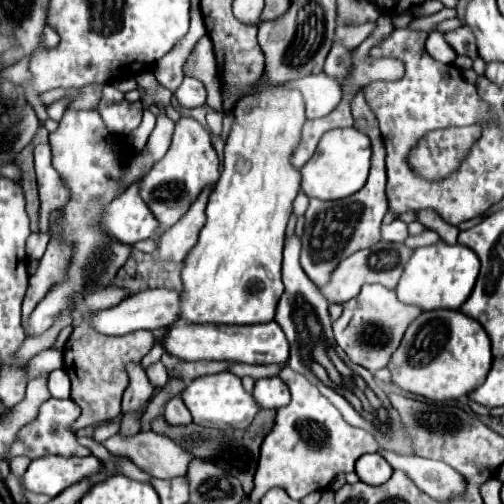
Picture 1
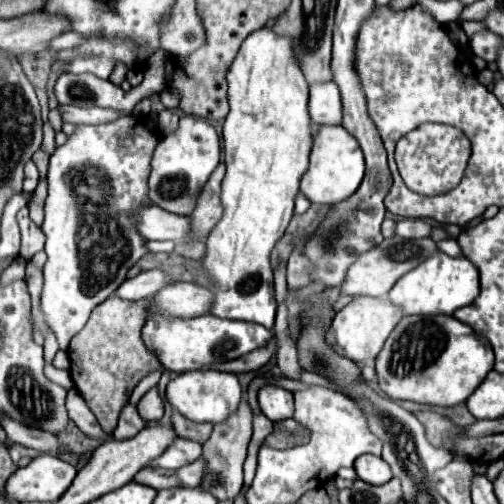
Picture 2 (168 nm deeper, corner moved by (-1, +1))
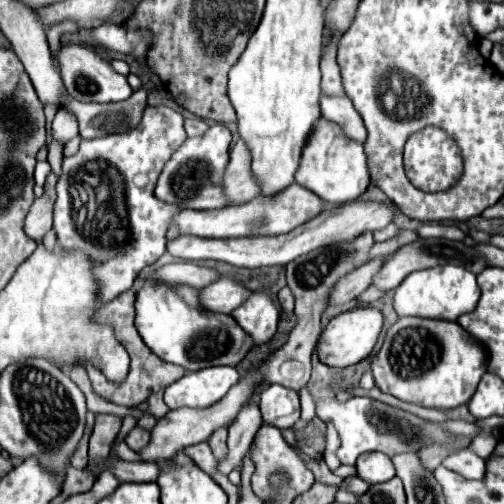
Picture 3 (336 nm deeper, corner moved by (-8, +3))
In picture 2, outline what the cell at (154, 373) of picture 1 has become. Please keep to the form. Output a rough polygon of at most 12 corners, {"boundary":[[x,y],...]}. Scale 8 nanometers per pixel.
{"boundary":[[153,386],[137,404],[145,422],[163,418],[163,398]]}

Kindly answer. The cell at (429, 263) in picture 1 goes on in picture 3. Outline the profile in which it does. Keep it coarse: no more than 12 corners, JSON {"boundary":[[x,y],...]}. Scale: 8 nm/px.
{"boundary":[[462,266],[416,270],[396,288],[398,316],[456,320],[480,300]]}

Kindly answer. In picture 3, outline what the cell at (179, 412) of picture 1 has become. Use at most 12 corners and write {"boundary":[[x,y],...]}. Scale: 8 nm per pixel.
{"boundary":[[226,428],[216,430],[208,438],[216,458],[228,452]]}

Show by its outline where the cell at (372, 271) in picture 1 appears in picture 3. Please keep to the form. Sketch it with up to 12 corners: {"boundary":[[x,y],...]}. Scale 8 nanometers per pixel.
{"boundary":[[418,238],[374,276],[388,292],[410,272],[456,264],[480,274],[484,256],[464,242]]}

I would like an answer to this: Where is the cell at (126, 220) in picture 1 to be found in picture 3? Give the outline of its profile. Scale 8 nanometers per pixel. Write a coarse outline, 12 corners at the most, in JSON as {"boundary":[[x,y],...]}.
{"boundary":[[290,184],[240,208],[180,210],[174,224],[202,238],[278,236],[324,202]]}

